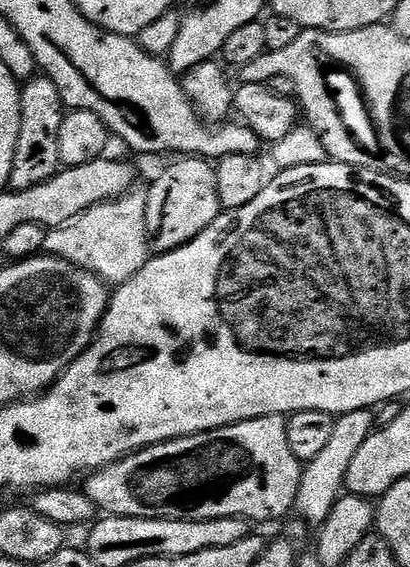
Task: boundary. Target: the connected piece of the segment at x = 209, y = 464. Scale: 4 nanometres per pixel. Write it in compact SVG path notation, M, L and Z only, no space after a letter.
M266 414L253 420L238 422L232 426L222 426L209 432L197 432L193 436L181 436L161 444L146 446L143 450L137 450L133 454L126 454L124 458L119 458L116 462L103 466L94 471L86 479L86 494L89 500L93 500L96 511L107 516L116 518L164 518L165 520L217 520L218 518L246 518L248 523L255 522L275 522L278 518L283 518L288 513L294 511L297 500L297 488L301 484L304 463L293 456L289 449L289 436L287 435L287 418L282 414Z

